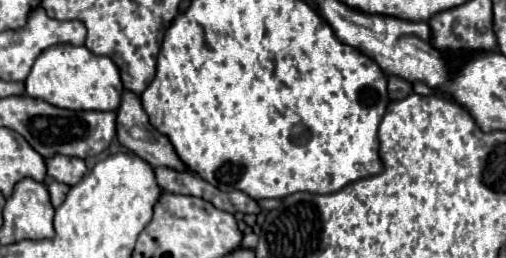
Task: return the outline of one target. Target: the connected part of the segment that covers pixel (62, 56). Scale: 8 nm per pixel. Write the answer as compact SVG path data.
M69 43L45 49L37 57L25 85L29 97L37 97L61 109L73 109L73 111L89 111L89 109L117 111L123 97L123 83L117 65L109 57L91 53L85 45L77 47Z

